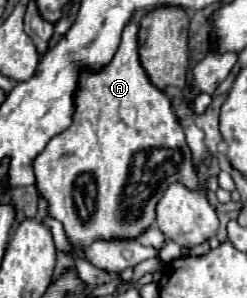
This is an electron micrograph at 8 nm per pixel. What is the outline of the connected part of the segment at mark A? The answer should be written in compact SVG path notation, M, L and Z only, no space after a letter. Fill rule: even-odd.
M130 22L124 32L122 32L122 42L112 58L112 62L102 68L100 72L96 74L82 74L80 76L80 88L78 88L78 94L76 94L76 114L74 114L74 120L72 120L72 126L66 128L62 134L54 136L46 148L36 156L34 160L34 174L36 174L36 188L38 188L38 196L44 198L48 202L48 214L56 220L62 222L64 226L64 232L66 232L66 238L70 240L70 244L74 248L88 248L88 244L96 242L96 240L134 240L138 238L142 232L146 232L152 224L154 224L154 218L156 218L156 204L160 202L160 196L164 196L166 188L172 184L172 182L180 182L184 184L186 188L196 188L198 186L198 176L196 176L196 168L192 164L192 154L190 154L190 148L184 140L184 130L174 114L174 108L172 108L172 102L170 98L160 92L146 76L146 72L142 70L140 62L138 62L138 52L136 52L136 32L138 32L138 26L134 22Z

